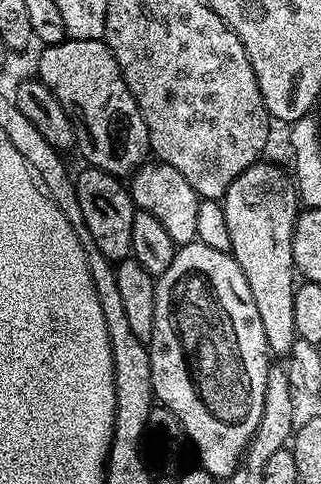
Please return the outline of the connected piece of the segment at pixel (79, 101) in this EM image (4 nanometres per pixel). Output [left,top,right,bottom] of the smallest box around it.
[36,39,151,179]

